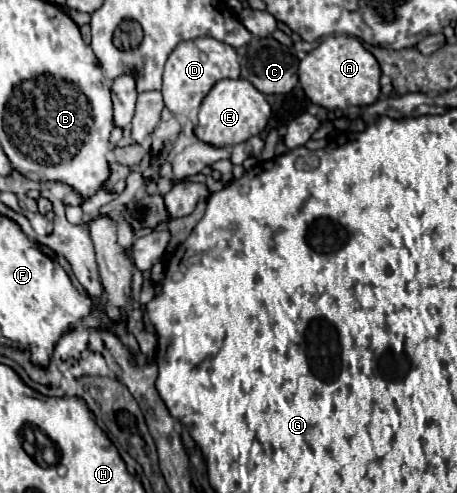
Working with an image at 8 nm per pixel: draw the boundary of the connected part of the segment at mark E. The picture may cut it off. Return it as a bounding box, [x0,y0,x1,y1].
[196,79,270,147]

